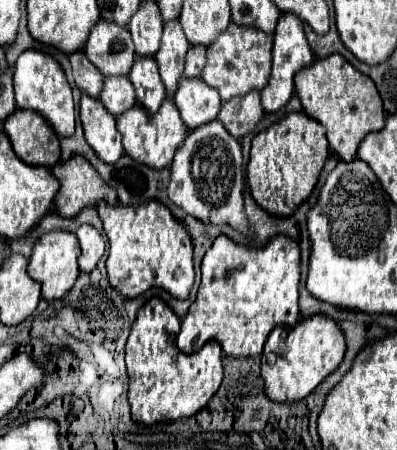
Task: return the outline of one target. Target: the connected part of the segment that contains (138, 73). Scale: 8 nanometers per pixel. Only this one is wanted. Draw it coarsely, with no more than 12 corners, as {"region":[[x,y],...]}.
{"region":[[137,56],[129,80],[155,114],[167,96],[157,60]]}

